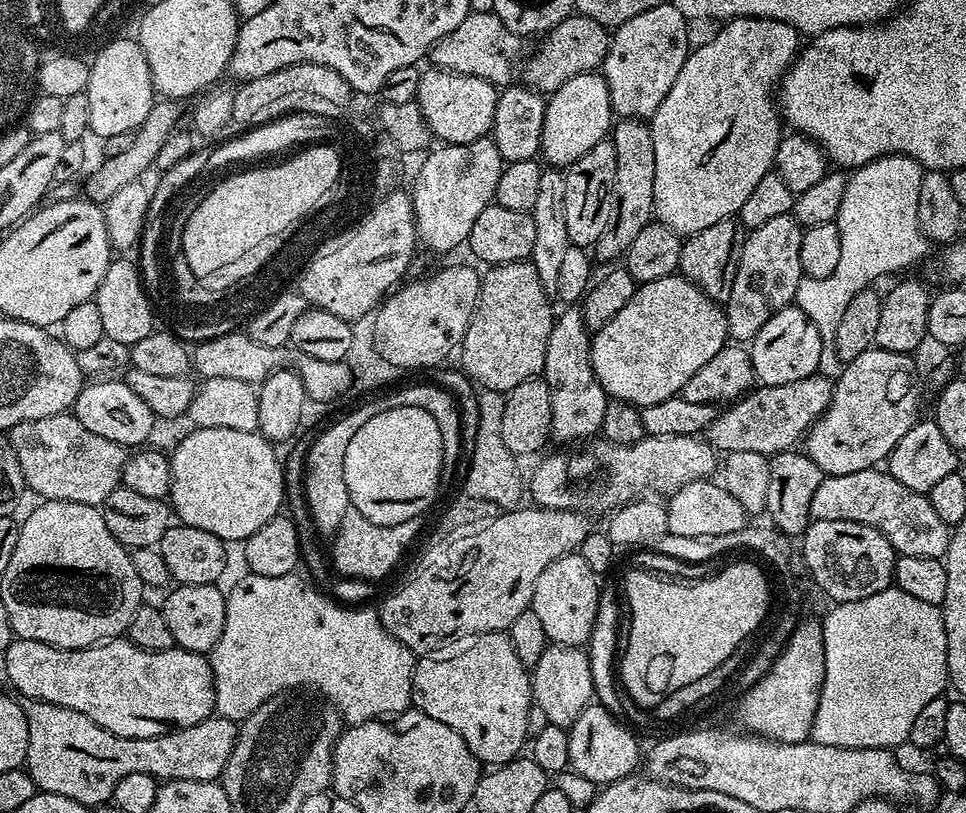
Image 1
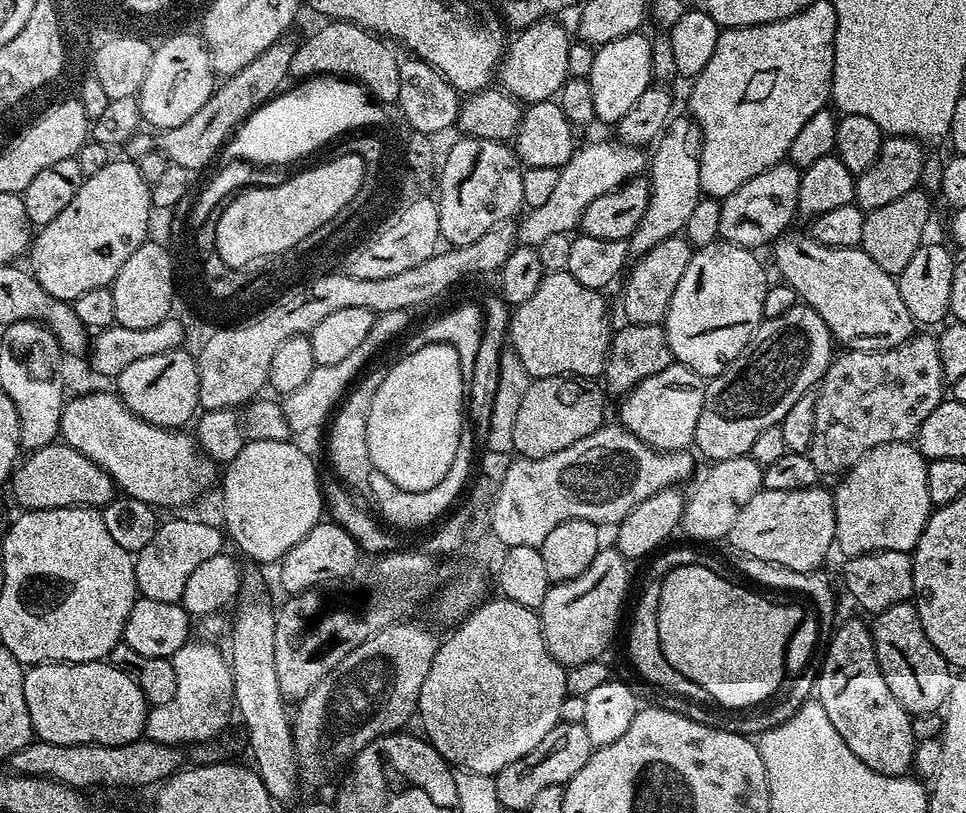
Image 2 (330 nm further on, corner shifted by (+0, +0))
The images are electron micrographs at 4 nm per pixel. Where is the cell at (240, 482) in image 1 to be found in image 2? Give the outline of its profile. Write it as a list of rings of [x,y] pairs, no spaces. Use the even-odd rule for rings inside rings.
[[[291,439],[275,440],[274,442],[262,442],[261,440],[248,440],[242,446],[242,450],[230,461],[222,472],[222,484],[224,480],[224,524],[227,535],[249,556],[252,560],[257,560],[260,564],[275,565],[286,554],[286,550],[290,550],[290,546],[294,546],[298,542],[302,542],[302,538],[306,538],[306,534],[310,534],[310,530],[316,524],[319,524],[325,515],[324,495],[320,492],[321,473],[316,473],[317,461],[313,457],[302,454],[302,450],[298,450],[298,446],[292,443]]]

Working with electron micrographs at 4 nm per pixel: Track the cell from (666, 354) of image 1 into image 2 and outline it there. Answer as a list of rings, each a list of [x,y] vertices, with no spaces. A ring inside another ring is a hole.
[[[713,242],[710,246],[693,251],[690,266],[686,266],[686,274],[682,274],[674,289],[674,296],[670,298],[662,325],[675,363],[685,364],[698,375],[711,378],[721,376],[726,366],[742,354],[756,333],[756,327],[765,319],[764,299],[770,287],[770,279],[756,256],[759,255],[751,248],[723,242]]]

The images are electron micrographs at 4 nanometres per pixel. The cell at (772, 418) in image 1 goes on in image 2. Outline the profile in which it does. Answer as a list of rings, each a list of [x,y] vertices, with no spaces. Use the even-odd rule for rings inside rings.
[[[913,335],[912,339],[907,340],[905,344],[894,346],[890,350],[882,350],[881,352],[854,352],[844,350],[833,359],[828,365],[828,369],[824,371],[824,377],[820,379],[818,391],[815,393],[816,409],[814,410],[814,438],[810,442],[807,454],[814,462],[814,466],[825,476],[839,477],[852,468],[856,462],[867,451],[874,449],[876,446],[882,446],[883,443],[902,443],[911,441],[915,437],[916,431],[922,426],[922,422],[926,422],[930,410],[934,410],[940,404],[940,401],[946,396],[946,381],[944,379],[944,371],[942,370],[942,362],[940,361],[940,345],[935,339],[932,340],[928,336]]]

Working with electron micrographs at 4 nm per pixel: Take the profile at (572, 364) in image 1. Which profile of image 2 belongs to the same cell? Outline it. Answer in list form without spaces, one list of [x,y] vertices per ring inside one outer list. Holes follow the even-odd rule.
[[[673,115],[666,125],[666,131],[655,141],[650,152],[650,167],[646,172],[648,181],[648,205],[644,208],[638,226],[628,237],[628,251],[633,257],[646,254],[658,242],[684,231],[686,221],[694,206],[702,199],[698,166],[700,165],[700,127],[691,115]]]

